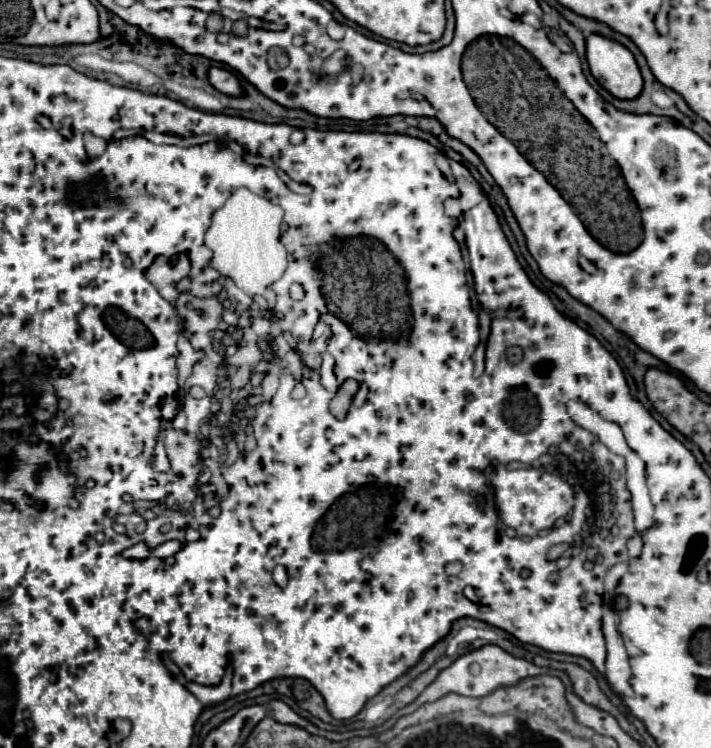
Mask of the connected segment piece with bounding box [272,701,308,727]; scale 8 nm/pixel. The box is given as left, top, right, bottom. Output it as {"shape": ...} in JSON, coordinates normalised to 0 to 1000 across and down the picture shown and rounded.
{"shape":[[[385,937],[385,961],[391,967],[405,967],[405,969],[419,969],[419,972],[433,972],[433,964],[428,959],[422,959],[416,951],[411,951],[402,940],[397,937]]]}

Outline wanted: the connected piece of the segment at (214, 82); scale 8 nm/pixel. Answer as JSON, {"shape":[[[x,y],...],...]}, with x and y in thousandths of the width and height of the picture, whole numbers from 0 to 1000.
{"shape":[[[295,90],[293,95],[293,108],[301,119],[307,119],[309,124],[321,127],[321,130],[340,130],[343,127],[343,116],[338,114],[335,103],[312,90]]]}

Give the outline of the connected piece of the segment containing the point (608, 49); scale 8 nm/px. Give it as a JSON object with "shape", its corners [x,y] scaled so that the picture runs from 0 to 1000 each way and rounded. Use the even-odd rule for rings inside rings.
{"shape":[[[833,44],[824,49],[824,79],[835,106],[864,130],[895,132],[900,127],[900,92],[892,74],[875,57]]]}

